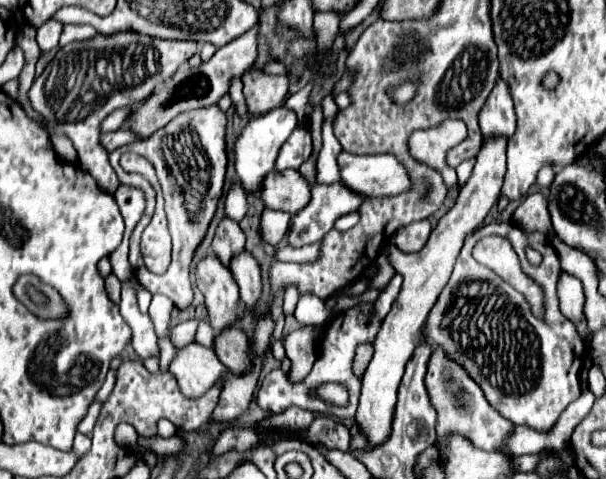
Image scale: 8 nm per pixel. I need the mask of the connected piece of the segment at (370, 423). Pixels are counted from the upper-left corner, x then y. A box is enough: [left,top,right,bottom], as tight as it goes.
[357,140,507,446]

